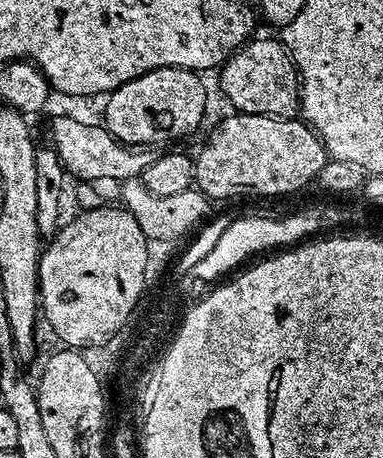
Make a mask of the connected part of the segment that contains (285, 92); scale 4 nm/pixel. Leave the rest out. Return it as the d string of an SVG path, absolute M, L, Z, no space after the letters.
M250 37L219 67L221 94L238 114L293 116L299 110L299 75L294 59L273 38Z

